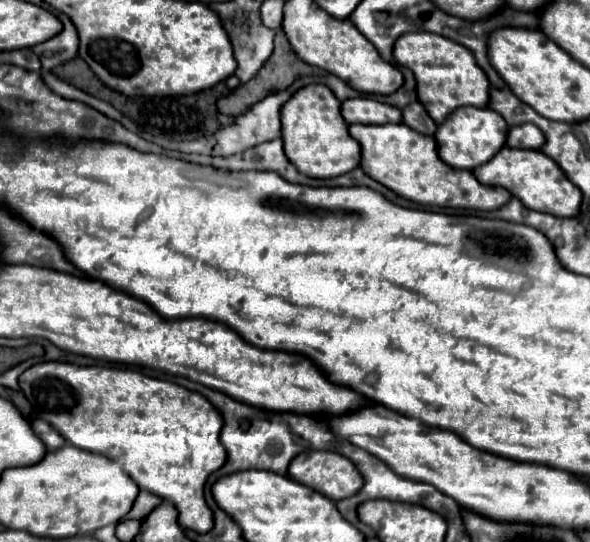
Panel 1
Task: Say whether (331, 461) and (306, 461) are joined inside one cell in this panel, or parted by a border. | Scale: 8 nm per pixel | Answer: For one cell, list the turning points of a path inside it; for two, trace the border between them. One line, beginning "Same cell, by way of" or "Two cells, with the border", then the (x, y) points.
Same cell, by way of (323, 456)

